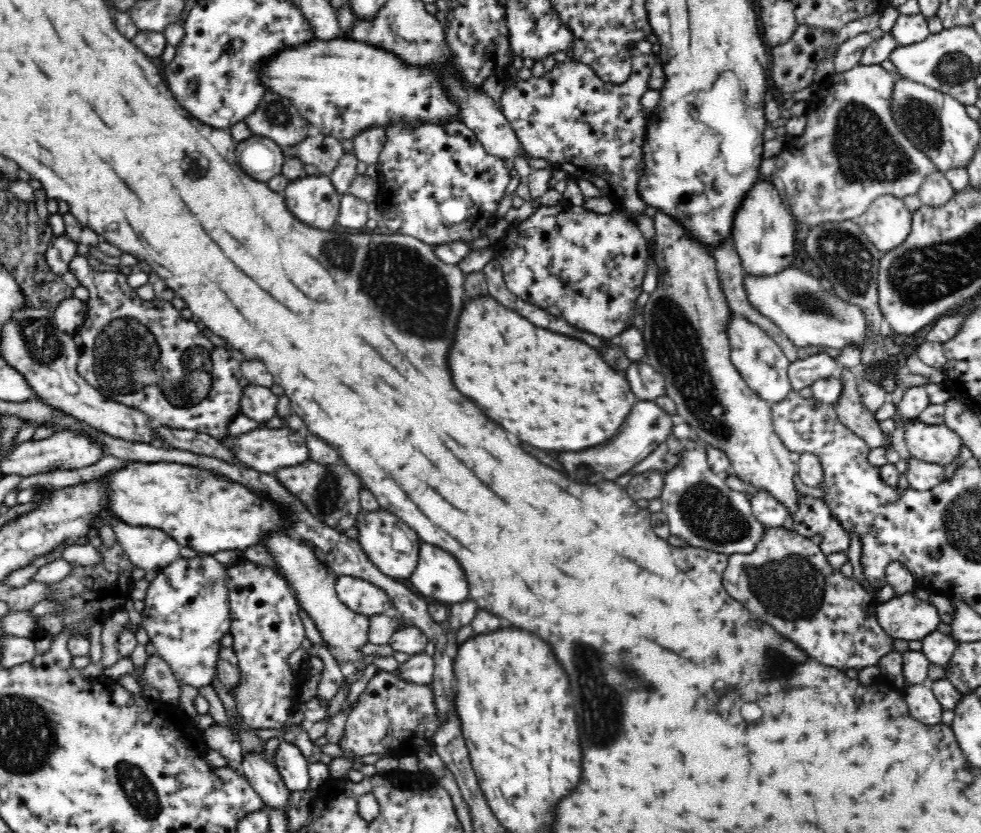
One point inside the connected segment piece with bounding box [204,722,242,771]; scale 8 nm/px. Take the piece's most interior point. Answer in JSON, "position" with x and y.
{"position":[217,737]}

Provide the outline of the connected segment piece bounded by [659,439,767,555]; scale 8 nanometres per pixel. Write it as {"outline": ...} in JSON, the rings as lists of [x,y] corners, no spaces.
{"outline":[[[690,439],[684,441],[682,461],[664,475],[664,490],[659,498],[663,507],[661,510],[668,517],[670,534],[685,540],[689,546],[707,548],[725,555],[750,554],[762,538],[764,527],[753,514],[750,501],[746,494],[736,492],[726,484],[726,473],[714,473],[707,462],[706,446],[700,446]]]}

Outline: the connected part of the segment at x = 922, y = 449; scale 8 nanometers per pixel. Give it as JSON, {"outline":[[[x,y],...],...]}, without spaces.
{"outline":[[[918,419],[905,423],[905,439],[912,457],[943,467],[953,462],[963,445],[960,435],[945,423],[929,425]]]}

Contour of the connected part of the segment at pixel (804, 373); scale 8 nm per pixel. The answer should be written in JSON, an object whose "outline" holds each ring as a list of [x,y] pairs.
{"outline":[[[827,351],[791,362],[788,366],[788,377],[792,383],[792,390],[799,391],[806,386],[811,386],[818,379],[837,375],[839,369],[835,353]]]}

